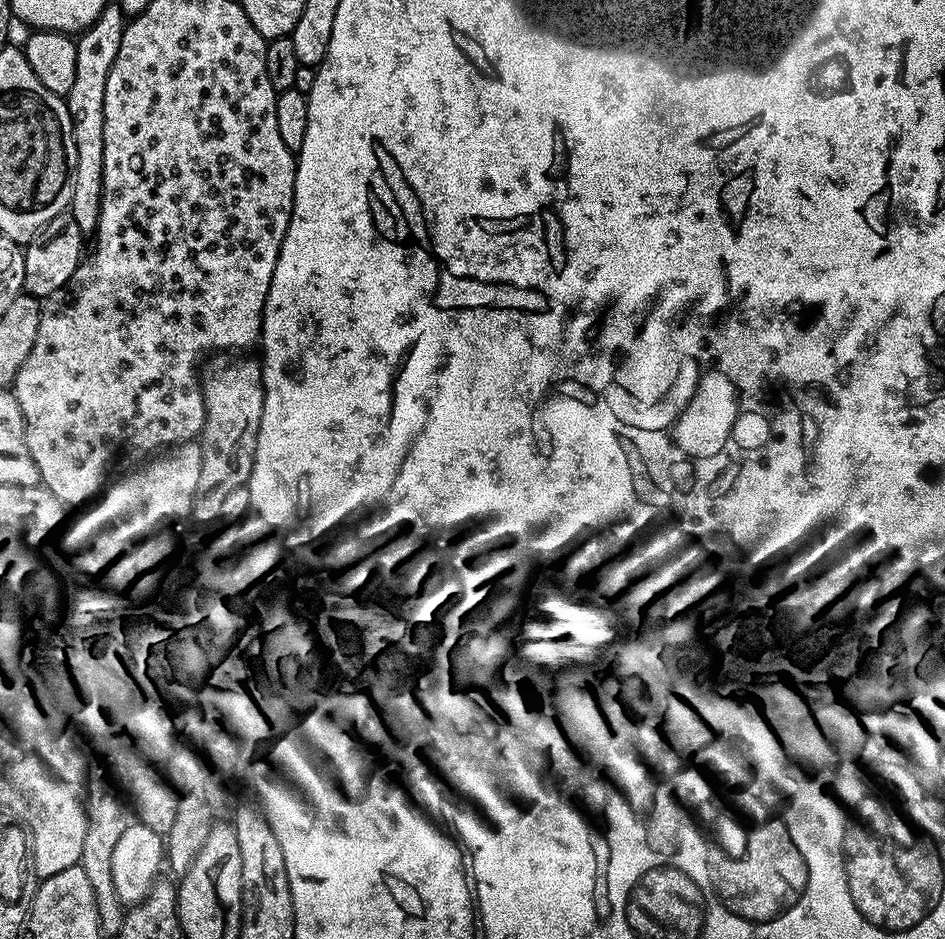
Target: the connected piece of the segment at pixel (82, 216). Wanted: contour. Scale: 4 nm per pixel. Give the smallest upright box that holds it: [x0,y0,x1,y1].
[67,2,126,233]

